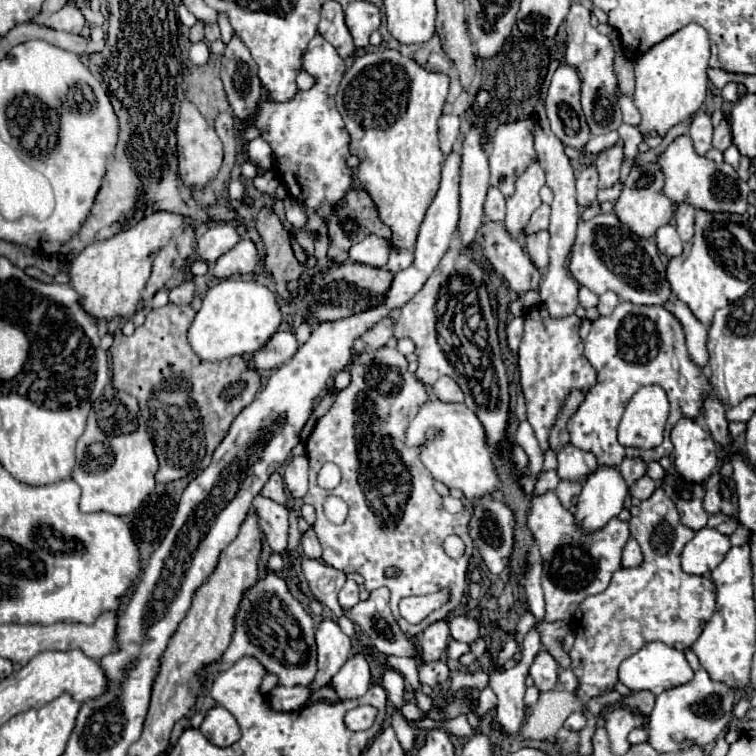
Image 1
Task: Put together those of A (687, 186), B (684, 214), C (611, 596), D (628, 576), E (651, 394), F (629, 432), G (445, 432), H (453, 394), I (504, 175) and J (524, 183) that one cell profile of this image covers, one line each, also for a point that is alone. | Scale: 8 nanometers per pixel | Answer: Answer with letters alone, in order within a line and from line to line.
A
B
C D
E F
G
H
I
J

